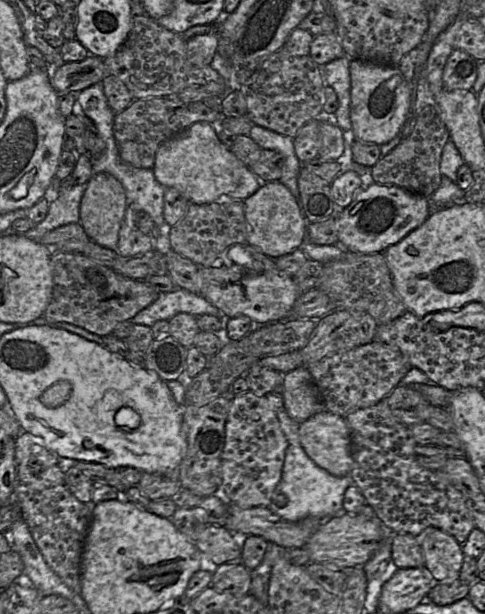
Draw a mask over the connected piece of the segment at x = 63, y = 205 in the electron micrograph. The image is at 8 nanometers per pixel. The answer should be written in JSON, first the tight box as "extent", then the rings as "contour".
{"extent":[24,178,87,241],"contour":[[[72,178],[61,182],[58,198],[49,204],[46,218],[24,232],[25,237],[39,241],[48,232],[68,224],[79,223],[80,205],[87,184],[73,185]]]}

